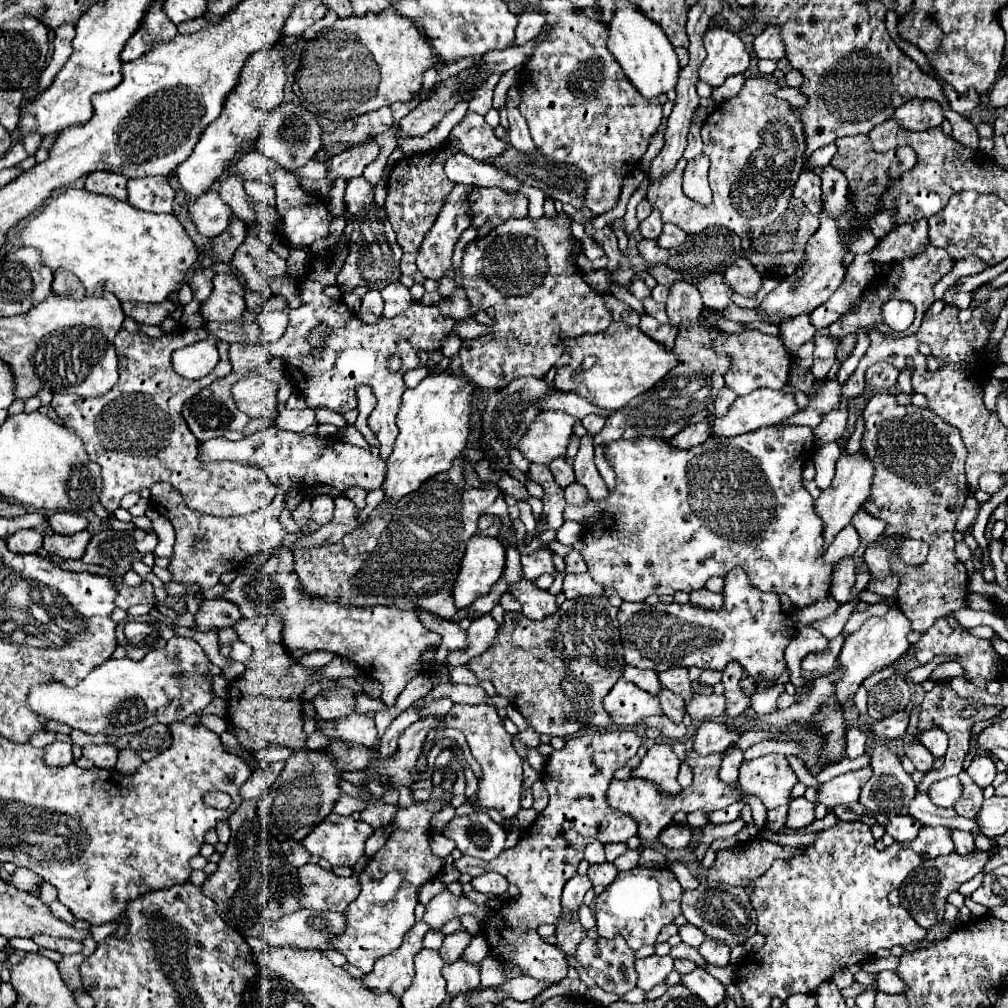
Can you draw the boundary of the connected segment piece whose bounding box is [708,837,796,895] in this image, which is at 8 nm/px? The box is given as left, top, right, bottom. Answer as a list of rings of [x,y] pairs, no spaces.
[[[756,837],[744,845],[744,851],[740,855],[734,855],[732,849],[718,851],[714,865],[708,869],[708,881],[740,885],[750,895],[752,883],[770,869],[772,861],[786,859],[792,853],[796,853],[794,847],[782,847]]]

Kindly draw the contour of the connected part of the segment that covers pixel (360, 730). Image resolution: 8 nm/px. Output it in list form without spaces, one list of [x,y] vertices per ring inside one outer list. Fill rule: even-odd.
[[[352,713],[338,721],[322,721],[316,717],[316,729],[330,741],[352,741],[366,747],[372,747],[376,741],[376,725],[370,715]]]

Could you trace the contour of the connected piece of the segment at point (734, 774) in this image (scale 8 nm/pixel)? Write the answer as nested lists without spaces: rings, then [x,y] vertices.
[[[730,747],[730,749],[726,751],[726,755],[724,755],[724,759],[722,759],[722,765],[720,765],[720,773],[718,773],[720,779],[722,779],[726,785],[734,787],[734,783],[738,781],[738,769],[740,769],[742,761],[744,761],[742,751],[738,751],[738,749],[734,749],[734,747]]]

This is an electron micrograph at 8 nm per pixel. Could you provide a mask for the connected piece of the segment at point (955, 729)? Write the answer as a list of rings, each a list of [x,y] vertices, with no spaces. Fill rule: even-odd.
[[[944,679],[944,683],[936,683],[934,689],[924,695],[924,701],[922,701],[922,705],[920,705],[918,731],[921,733],[929,730],[930,727],[934,727],[934,725],[940,727],[940,729],[948,735],[948,751],[946,751],[946,757],[944,757],[944,765],[942,765],[938,771],[930,771],[930,773],[924,775],[924,781],[918,785],[918,791],[926,793],[928,787],[930,787],[934,781],[946,779],[946,777],[950,777],[950,775],[958,775],[958,773],[962,771],[962,761],[964,761],[964,757],[966,757],[966,753],[968,753],[968,749],[970,749],[970,747],[968,747],[968,743],[970,743],[970,729],[972,729],[972,725],[974,725],[976,721],[986,719],[986,707],[984,707],[984,705],[978,707],[980,713],[978,713],[976,717],[972,717],[972,719],[960,717],[960,709],[964,709],[964,707],[970,705],[970,703],[974,703],[974,701],[966,701],[966,699],[958,697],[958,695],[950,689],[950,679]]]

